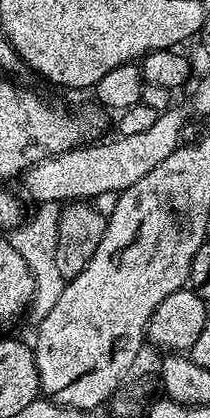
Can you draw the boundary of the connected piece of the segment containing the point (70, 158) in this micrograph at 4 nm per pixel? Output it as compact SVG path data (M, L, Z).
M174 105L168 111L160 112L155 122L143 133L131 137L117 135L110 143L93 143L59 153L28 167L20 176L20 194L26 200L34 199L34 204L52 203L64 205L74 201L97 201L100 195L112 196L135 185L142 177L147 177L155 165L162 163L175 149L182 146L181 134L185 131L185 111Z

